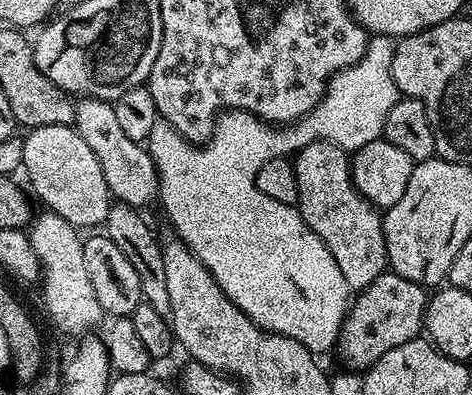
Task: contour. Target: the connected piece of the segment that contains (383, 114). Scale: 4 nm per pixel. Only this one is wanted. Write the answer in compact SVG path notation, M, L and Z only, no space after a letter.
M372 35L363 57L333 75L314 110L294 123L273 125L249 111L228 109L217 118L216 128L207 143L187 143L169 123L163 121L158 121L154 129L150 129L150 137L146 141L148 156L154 161L156 176L160 179L158 203L164 206L176 230L173 231L175 238L182 240L194 257L206 265L222 293L238 305L246 317L253 319L262 330L290 337L313 353L331 352L335 348L350 303L350 289L346 285L346 277L342 277L342 269L338 269L338 261L334 261L322 237L306 225L299 210L282 205L282 201L274 201L274 197L266 197L266 193L258 189L258 169L262 169L266 161L291 156L314 141L330 141L355 152L362 149L362 145L370 145L370 141L381 138L390 109L394 109L402 97L392 72L396 45L397 40L391 35Z

